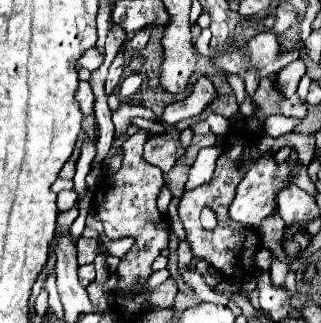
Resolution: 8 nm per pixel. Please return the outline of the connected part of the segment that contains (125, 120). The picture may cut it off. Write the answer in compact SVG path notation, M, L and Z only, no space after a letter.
M121 104L119 110L113 114L113 124L115 124L115 138L119 138L121 134L125 134L125 130L131 126L133 118L141 116L141 114L151 114L149 108L145 108L143 104L139 106L131 106L131 104Z

